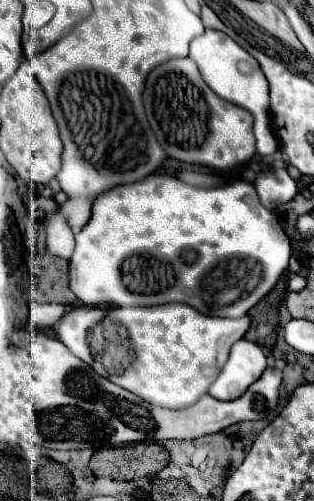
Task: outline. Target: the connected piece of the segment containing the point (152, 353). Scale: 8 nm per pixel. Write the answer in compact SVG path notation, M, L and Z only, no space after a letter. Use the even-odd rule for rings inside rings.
M162 304L154 308L90 308L90 310L70 310L62 316L62 324L56 336L82 360L86 360L98 372L98 360L90 352L90 328L102 324L102 320L114 320L126 328L130 344L134 344L134 364L126 372L106 372L108 380L114 384L142 396L148 404L158 404L162 408L188 408L196 404L204 394L208 394L210 384L222 372L228 360L230 348L238 342L250 328L250 318L210 318L186 304Z

